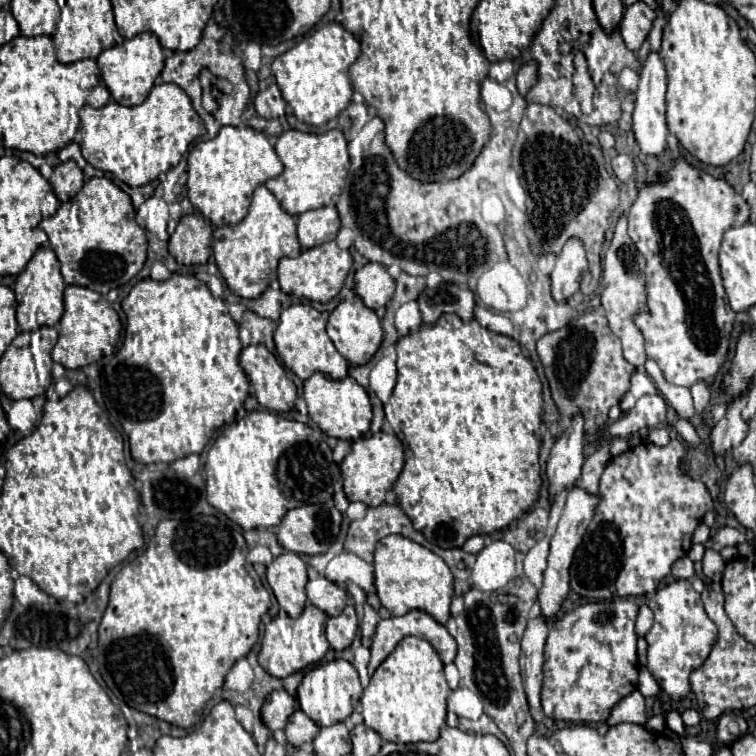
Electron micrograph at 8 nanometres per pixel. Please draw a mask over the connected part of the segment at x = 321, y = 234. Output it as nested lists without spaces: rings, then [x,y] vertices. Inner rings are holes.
[[[334,206],[308,210],[298,216],[298,240],[302,248],[314,248],[330,242],[340,230],[340,218]]]

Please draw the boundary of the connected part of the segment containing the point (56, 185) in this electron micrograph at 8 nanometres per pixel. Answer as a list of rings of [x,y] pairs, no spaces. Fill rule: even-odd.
[[[68,160],[54,168],[54,174],[50,176],[50,184],[52,184],[58,200],[66,202],[66,200],[74,198],[78,194],[78,190],[82,188],[84,174],[78,168],[78,164],[74,164],[74,160]]]

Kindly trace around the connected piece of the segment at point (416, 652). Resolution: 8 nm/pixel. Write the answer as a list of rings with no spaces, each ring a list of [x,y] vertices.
[[[408,636],[404,638],[396,650],[378,666],[374,672],[370,686],[362,694],[362,716],[364,724],[372,730],[376,730],[386,742],[404,742],[404,744],[414,744],[414,742],[434,742],[440,736],[440,728],[446,724],[446,698],[448,698],[448,684],[442,672],[444,664],[438,658],[436,650],[432,648],[430,642],[424,638]]]

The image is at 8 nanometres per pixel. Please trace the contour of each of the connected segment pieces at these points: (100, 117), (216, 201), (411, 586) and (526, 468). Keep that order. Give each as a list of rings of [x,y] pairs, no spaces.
[[[154,84],[148,98],[138,106],[122,106],[116,102],[108,102],[104,108],[80,108],[80,134],[82,134],[82,156],[98,170],[110,172],[116,180],[136,188],[144,186],[158,178],[160,172],[168,172],[174,168],[182,156],[188,152],[190,144],[206,132],[200,116],[192,108],[188,94],[176,84]]]
[[[224,126],[216,138],[198,142],[188,154],[188,198],[214,226],[238,224],[246,214],[252,192],[284,170],[268,138],[250,126]]]
[[[398,534],[382,538],[374,554],[374,576],[376,594],[382,606],[392,612],[392,616],[404,616],[410,610],[422,610],[440,624],[448,622],[454,596],[454,576],[446,562],[428,548]]]
[[[442,314],[434,326],[424,324],[418,332],[410,336],[402,336],[396,342],[396,352],[398,352],[398,382],[396,382],[396,392],[384,404],[384,413],[385,419],[398,419],[396,422],[400,422],[398,438],[404,444],[406,462],[394,484],[394,492],[398,496],[400,508],[412,520],[414,528],[420,530],[428,542],[440,548],[462,548],[470,536],[492,534],[496,530],[506,528],[510,522],[518,520],[522,514],[526,514],[538,500],[538,492],[542,486],[540,462],[538,462],[538,456],[540,456],[538,430],[542,422],[542,384],[534,366],[522,354],[520,344],[508,336],[490,332],[488,328],[480,326],[476,320],[472,320],[470,324],[464,324],[456,314]]]

